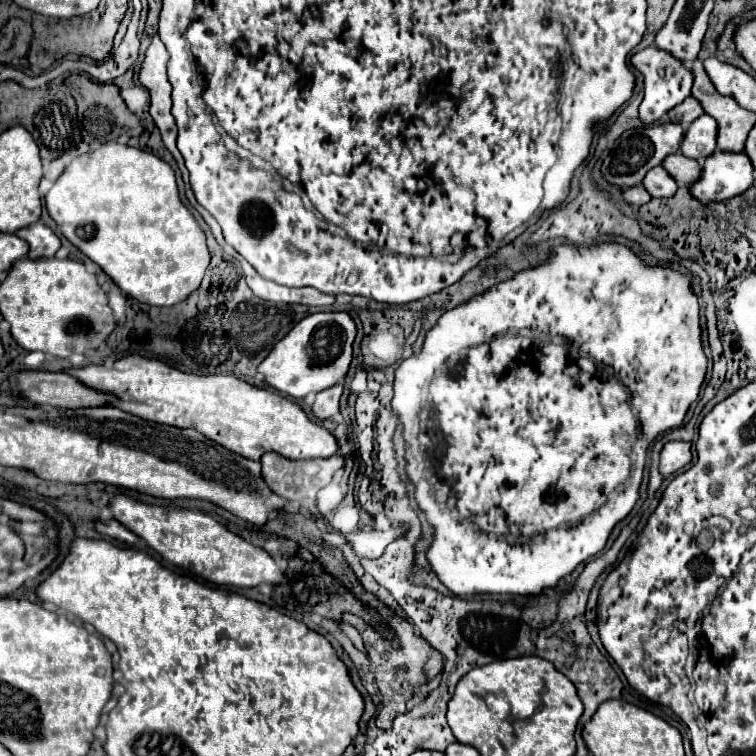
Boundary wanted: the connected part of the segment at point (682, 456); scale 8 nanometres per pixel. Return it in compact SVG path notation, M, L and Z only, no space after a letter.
M667 442L665 448L661 450L659 470L667 478L667 476L679 472L681 468L685 468L691 462L691 458L693 458L691 442Z

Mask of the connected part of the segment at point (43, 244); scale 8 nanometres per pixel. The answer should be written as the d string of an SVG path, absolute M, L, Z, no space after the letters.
M43 222L21 228L17 232L17 236L23 238L29 244L29 254L27 256L31 260L35 260L35 258L51 258L61 248L59 236L51 228L47 228Z

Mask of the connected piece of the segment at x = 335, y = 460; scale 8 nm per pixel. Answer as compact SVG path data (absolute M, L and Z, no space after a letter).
M265 452L259 462L261 462L261 468L263 468L263 480L265 480L265 484L267 484L277 496L283 496L285 500L295 500L295 502L299 502L299 504L301 504L303 508L307 508L313 516L315 516L315 512L317 512L317 508L315 508L317 492L319 492L323 486L327 486L327 484L331 482L333 472L343 466L343 458L341 458L341 456L313 458L313 460L287 460L287 458L279 456L277 452Z

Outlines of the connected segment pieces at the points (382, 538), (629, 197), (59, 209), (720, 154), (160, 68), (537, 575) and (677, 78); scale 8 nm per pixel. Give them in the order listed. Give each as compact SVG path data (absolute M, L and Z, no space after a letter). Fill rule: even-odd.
M391 526L387 532L379 532L373 528L365 528L361 532L353 532L347 542L353 546L355 554L359 558L379 558L383 556L383 550L387 548L389 542L393 542L399 534L403 534L405 528L403 526Z
M639 184L639 186L635 186L635 188L627 188L627 190L623 192L623 198L625 198L625 202L629 202L629 204L647 204L647 202L651 200L651 194Z
M103 144L93 152L77 156L47 192L45 206L49 216L57 222L59 232L87 258L101 266L127 296L143 304L173 306L183 302L199 288L209 266L205 232L181 202L173 168L155 154L139 148Z
M715 150L703 166L703 176L691 186L691 194L701 200L701 202L721 202L733 196L743 194L751 184L753 184L753 164L751 158L745 152L723 152L723 150Z
M155 34L151 46L145 52L145 60L143 60L141 72L139 72L139 82L151 94L149 114L153 118L153 122L157 124L157 128L161 130L167 150L173 154L179 170L187 178L187 168L183 164L183 158L181 158L177 146L175 146L177 126L175 126L175 118L171 114L171 84L167 80L167 60L169 60L169 54L167 54L163 42L159 40L159 36Z
M603 242L603 244L597 244L597 246L573 246L573 244L559 244L553 248L551 256L539 264L539 266L533 266L533 268L525 268L521 272L517 272L511 280L505 280L505 282L499 282L495 286L491 286L489 290L485 290L483 294L477 294L473 296L471 300L455 306L453 310L447 310L439 320L437 324L427 330L425 334L425 340L423 340L423 348L419 354L413 354L411 358L405 358L401 360L401 364L397 366L395 370L395 382L393 382L393 400L391 400L391 408L393 408L393 414L397 416L397 422L403 426L403 440L405 440L405 460L407 460L407 478L411 480L411 484L415 486L415 502L419 506L419 510L425 512L425 518L427 522L431 524L433 528L433 542L431 546L425 550L425 556L433 568L433 572L437 574L437 578L447 586L447 590L455 596L475 596L475 594L517 594L517 596L539 596L543 594L547 588L557 588L557 584L567 576L571 574L581 562L589 560L591 556L595 556L597 552L601 552L613 532L613 528L625 518L629 516L629 512L633 510L635 502L639 500L639 486L643 482L643 466L645 466L645 454L647 454L647 448L653 444L653 440L657 438L657 434L661 432L667 432L671 428L677 428L683 424L683 418L689 410L689 406L697 400L699 396L699 390L701 390L701 384L705 380L705 374L707 374L707 356L703 352L703 340L701 340L701 324L699 324L699 298L697 294L693 294L691 290L691 276L685 276L677 270L671 270L671 268L663 268L663 266L649 266L643 262L643 258L633 252L629 246L623 246L623 244L617 244L617 242ZM555 332L559 332L561 336L569 338L575 348L571 348L567 342L553 342L551 336L555 336ZM437 480L441 480L443 484L449 486L449 492L447 492L447 500L441 502L443 498L439 498L439 492L437 492ZM507 538L515 538L517 540L523 540L521 546L509 546Z
M649 46L641 52L637 52L631 58L631 62L645 76L645 98L639 106L639 118L645 124L651 124L651 122L659 120L661 116L665 116L671 108L675 108L679 102L683 102L691 94L693 72L683 62L679 62L675 56L671 56L669 52L665 52L661 48L655 48L655 46Z

